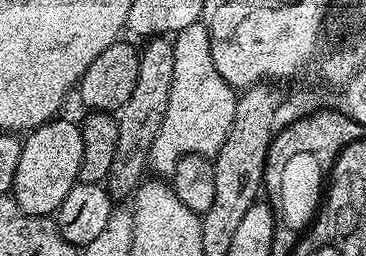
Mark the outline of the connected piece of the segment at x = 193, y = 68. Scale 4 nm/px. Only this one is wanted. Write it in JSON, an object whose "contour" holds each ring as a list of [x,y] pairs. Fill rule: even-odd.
{"contour":[[[204,24],[183,27],[172,38],[175,51],[175,71],[171,75],[171,99],[167,99],[167,115],[163,115],[163,127],[151,143],[148,168],[154,174],[169,179],[180,157],[198,153],[212,158],[223,147],[227,131],[231,131],[231,119],[235,119],[238,90],[228,85],[215,71],[215,59],[211,59],[209,33]]]}

